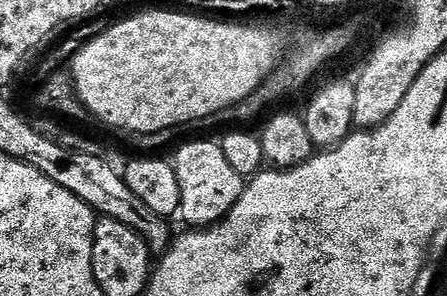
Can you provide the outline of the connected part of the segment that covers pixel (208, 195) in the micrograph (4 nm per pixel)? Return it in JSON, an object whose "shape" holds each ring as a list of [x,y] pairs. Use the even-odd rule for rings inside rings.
{"shape":[[[212,139],[195,140],[186,142],[177,151],[176,157],[171,158],[174,171],[178,175],[178,191],[182,191],[178,217],[179,220],[182,219],[188,224],[185,226],[192,229],[207,229],[209,225],[217,225],[219,221],[228,216],[228,212],[235,207],[242,195],[246,179],[242,175],[238,175],[238,171],[234,171],[234,167],[230,167],[230,162],[226,159],[226,155],[222,155],[222,147],[219,143]]]}

